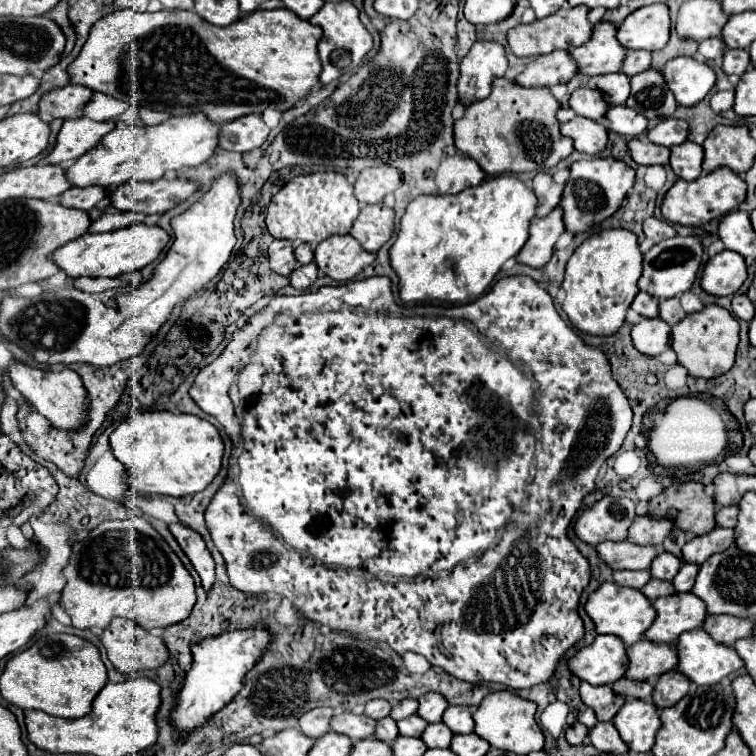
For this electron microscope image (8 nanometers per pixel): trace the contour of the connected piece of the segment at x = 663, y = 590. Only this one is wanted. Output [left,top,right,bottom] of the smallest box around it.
[640,579,676,601]

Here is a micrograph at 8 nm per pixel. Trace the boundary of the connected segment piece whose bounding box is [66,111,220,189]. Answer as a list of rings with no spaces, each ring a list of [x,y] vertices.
[[[202,111],[184,117],[170,117],[156,127],[130,125],[116,128],[108,133],[108,137],[104,137],[100,145],[96,145],[96,149],[92,149],[92,153],[86,153],[72,167],[68,167],[66,177],[76,187],[100,185],[112,189],[128,181],[150,183],[158,181],[156,179],[183,179],[176,176],[176,171],[182,167],[196,167],[208,161],[218,147],[218,135],[220,127],[212,123]]]

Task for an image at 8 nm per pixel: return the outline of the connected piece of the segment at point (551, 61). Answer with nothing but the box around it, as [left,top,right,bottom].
[516,49,578,87]

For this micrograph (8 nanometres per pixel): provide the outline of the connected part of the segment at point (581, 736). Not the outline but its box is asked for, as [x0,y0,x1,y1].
[566,721,588,746]

